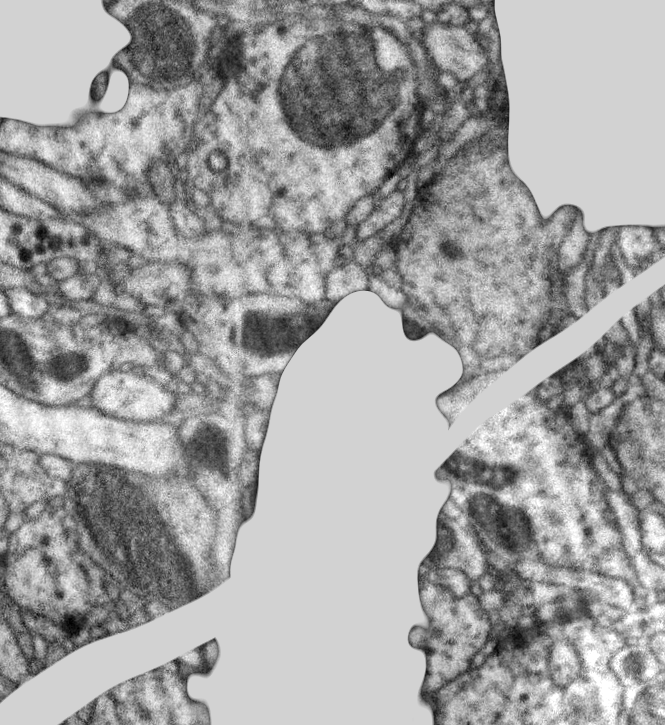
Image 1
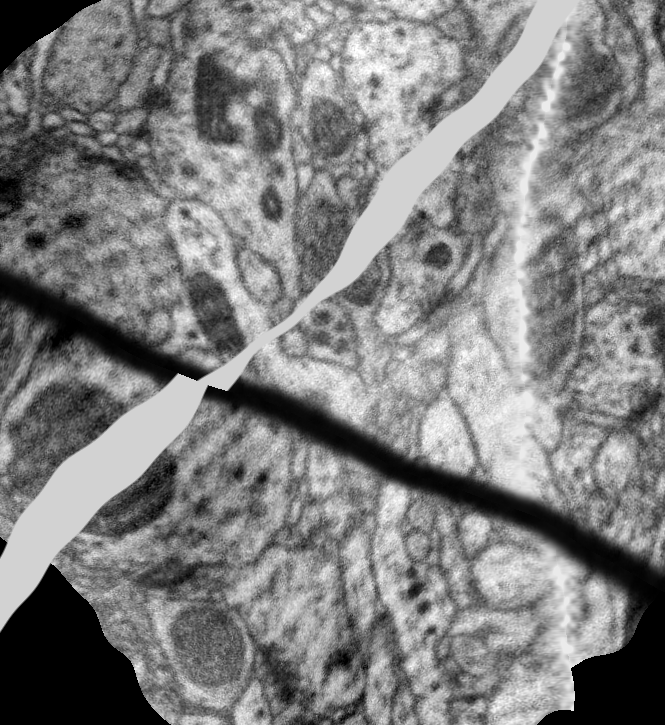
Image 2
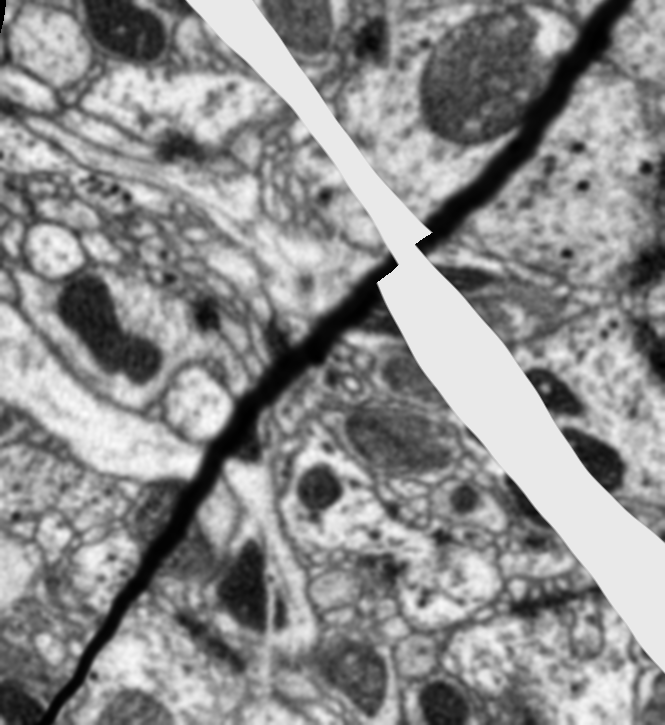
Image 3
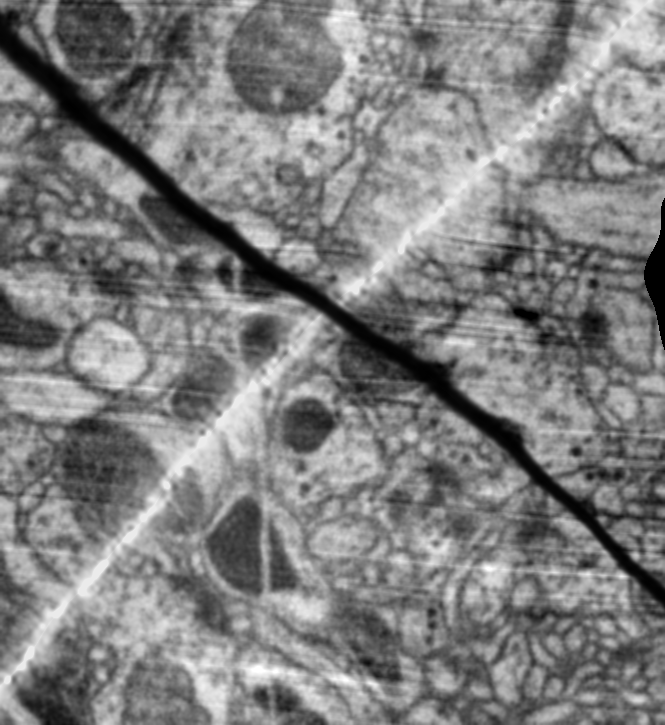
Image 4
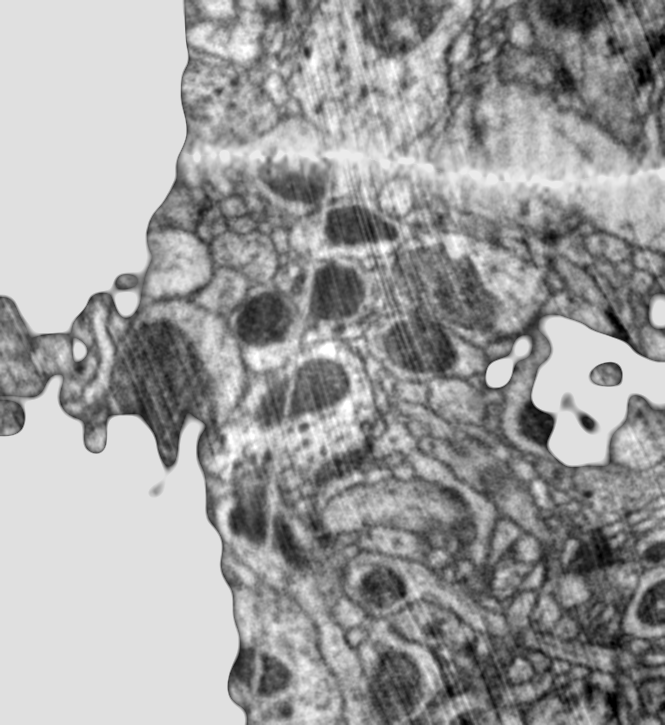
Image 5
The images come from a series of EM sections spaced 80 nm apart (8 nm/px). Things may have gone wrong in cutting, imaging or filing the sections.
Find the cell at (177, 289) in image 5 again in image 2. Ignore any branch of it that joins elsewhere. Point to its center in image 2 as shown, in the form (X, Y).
(445, 439)

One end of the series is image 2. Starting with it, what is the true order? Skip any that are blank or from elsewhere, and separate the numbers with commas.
2, 1, 3, 4, 5

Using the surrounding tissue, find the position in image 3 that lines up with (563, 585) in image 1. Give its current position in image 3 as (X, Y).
(648, 514)

